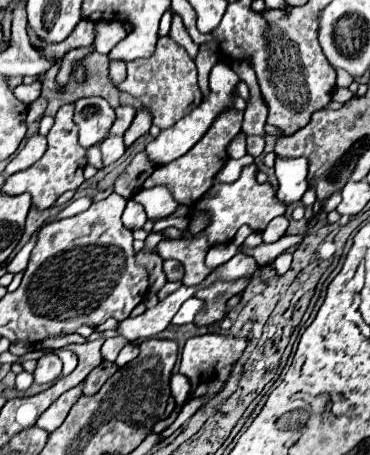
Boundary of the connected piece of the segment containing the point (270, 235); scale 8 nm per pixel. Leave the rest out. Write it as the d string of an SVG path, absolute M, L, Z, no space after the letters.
M278 216L272 219L272 223L268 223L268 227L262 231L262 237L264 237L264 243L274 243L278 241L286 229L288 229L289 220L285 216Z

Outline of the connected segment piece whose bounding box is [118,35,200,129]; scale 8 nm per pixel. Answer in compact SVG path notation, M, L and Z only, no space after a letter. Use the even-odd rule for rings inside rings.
M168 35L158 39L156 53L150 59L136 59L128 63L128 77L118 89L140 99L140 103L152 113L152 123L160 129L172 127L200 105L198 71L194 59L190 59L188 53L184 53L182 47L176 45Z

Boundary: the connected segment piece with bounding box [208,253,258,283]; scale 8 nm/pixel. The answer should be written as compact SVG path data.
M236 253L230 261L218 265L212 275L208 275L208 283L214 283L214 279L228 279L228 281L236 281L242 275L254 275L258 271L258 263L254 257L244 255L244 253Z

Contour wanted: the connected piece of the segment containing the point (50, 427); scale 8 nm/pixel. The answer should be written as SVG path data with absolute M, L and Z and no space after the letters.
M84 383L72 387L70 391L66 391L64 395L60 395L60 399L54 401L54 403L46 409L46 413L42 415L42 429L44 429L44 431L52 433L52 431L56 431L56 427L60 427L60 423L64 423L64 419L66 419L70 407L72 407L72 403L82 395L82 387L84 387Z

